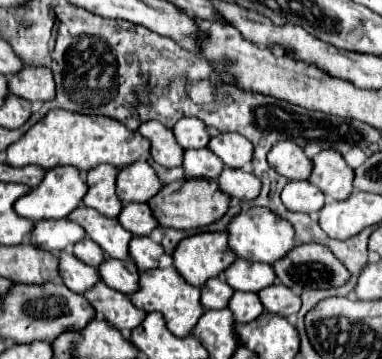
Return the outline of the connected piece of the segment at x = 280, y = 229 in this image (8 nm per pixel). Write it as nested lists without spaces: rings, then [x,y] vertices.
[[[269,208],[243,210],[241,214],[237,214],[231,220],[227,232],[229,232],[229,246],[233,248],[233,252],[239,258],[245,258],[249,262],[273,264],[273,262],[285,258],[285,254],[289,254],[289,250],[293,250],[297,246],[293,226],[285,218],[279,218],[277,214],[273,214]]]

